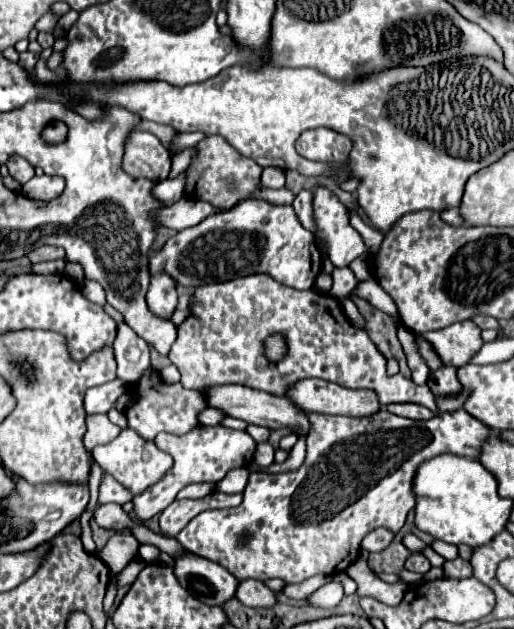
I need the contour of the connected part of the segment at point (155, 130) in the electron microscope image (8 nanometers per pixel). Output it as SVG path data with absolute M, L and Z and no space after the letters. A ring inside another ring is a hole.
M146 120L138 122L134 128L136 128L136 130L148 130L148 132L152 132L154 136L158 136L158 138L160 138L160 142L162 142L166 148L168 148L168 144L170 144L172 136L176 134L176 130L172 130L172 128L166 128L166 126L154 124L154 122L146 122Z

